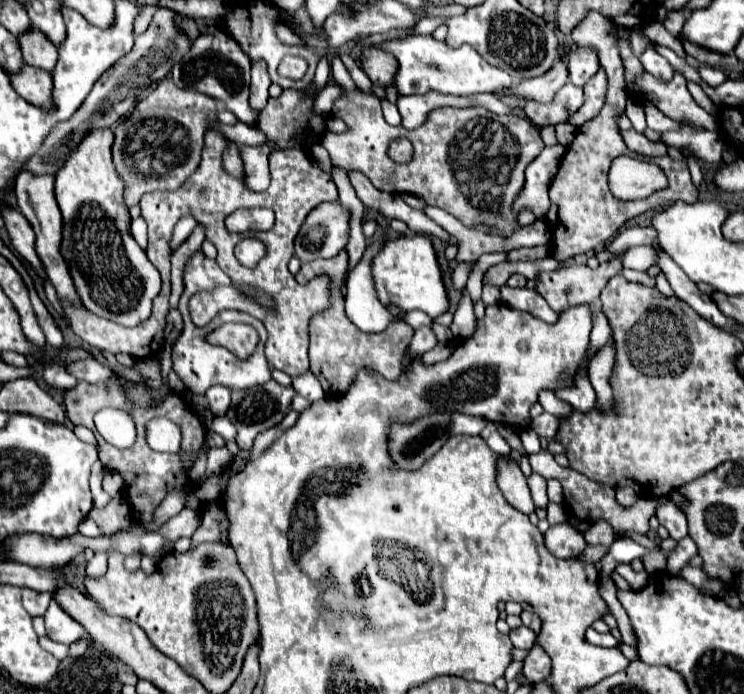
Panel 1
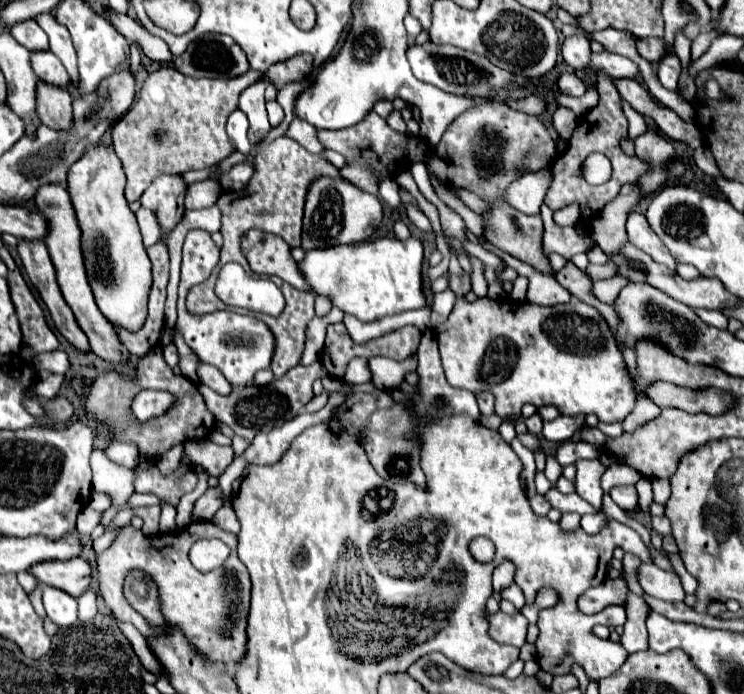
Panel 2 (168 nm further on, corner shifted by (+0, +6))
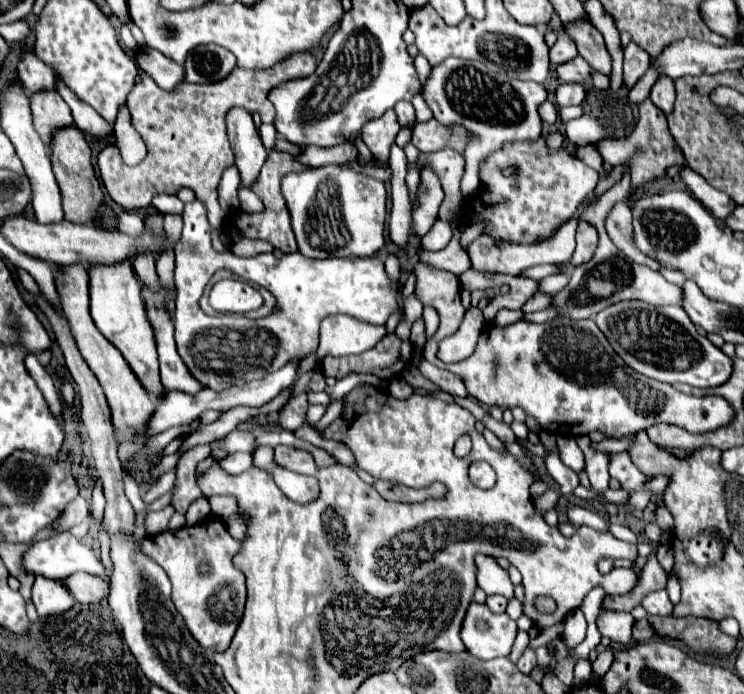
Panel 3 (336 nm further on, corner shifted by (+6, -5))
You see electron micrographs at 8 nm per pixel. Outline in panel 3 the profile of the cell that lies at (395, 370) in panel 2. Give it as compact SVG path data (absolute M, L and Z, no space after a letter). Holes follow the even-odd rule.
M333 401L329 407L327 407L327 411L325 411L325 415L317 421L317 429L315 431L323 431L331 421L335 421L339 415L341 415L341 411L343 411L343 401Z

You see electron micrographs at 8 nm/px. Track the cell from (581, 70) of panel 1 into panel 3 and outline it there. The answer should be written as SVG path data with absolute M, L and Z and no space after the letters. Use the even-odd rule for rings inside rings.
M563 31L559 33L559 39L557 43L551 47L551 63L557 65L557 63L565 63L569 59L573 59L577 55L577 47L575 47L575 41Z

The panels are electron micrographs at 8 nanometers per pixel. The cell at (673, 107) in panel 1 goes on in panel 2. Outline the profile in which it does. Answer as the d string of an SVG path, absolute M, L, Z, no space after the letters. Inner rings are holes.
M601 52L591 56L589 70L597 72L599 68L603 68L603 72L607 72L611 78L629 78L629 80L635 80L639 72L637 64L633 64L629 58L621 54L611 54L611 52Z

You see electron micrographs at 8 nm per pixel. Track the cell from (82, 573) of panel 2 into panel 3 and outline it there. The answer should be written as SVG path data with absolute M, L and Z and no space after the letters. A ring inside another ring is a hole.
M89 573L71 575L69 579L65 579L65 585L69 587L71 595L79 603L99 603L99 601L107 599L109 589L111 589L111 585L105 577L97 577L97 575L89 575Z

